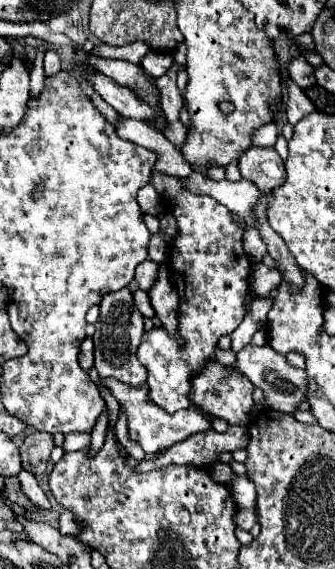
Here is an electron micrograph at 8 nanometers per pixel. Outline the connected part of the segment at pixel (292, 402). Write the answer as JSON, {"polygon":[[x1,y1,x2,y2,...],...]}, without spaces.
{"polygon":[[248,344,244,346,238,354,238,362,236,366,240,368,242,374,246,374,246,378,260,390,264,390,266,394,266,400,268,404,274,408,274,410,280,410,280,412,296,412,298,406,302,402,308,400,308,374,304,370,298,370,294,366,290,366,286,362,284,356,280,356,278,352,274,352,268,344,266,346,254,346,254,344]]}

